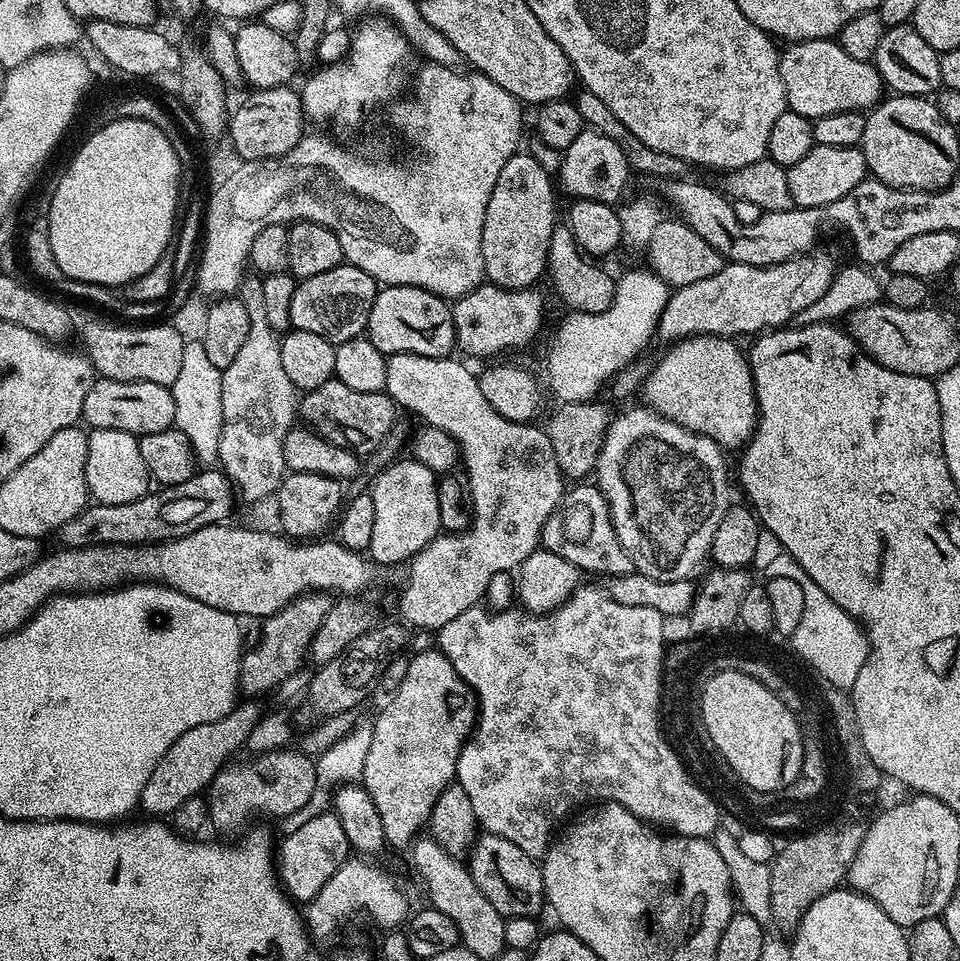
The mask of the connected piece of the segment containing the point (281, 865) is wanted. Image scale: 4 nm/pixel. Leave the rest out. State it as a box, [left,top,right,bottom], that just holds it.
[274,810,349,901]

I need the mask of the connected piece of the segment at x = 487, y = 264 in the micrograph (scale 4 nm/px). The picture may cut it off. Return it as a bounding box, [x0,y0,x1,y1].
[482,154,557,288]

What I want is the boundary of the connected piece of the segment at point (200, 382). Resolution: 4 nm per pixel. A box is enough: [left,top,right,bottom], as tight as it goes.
[170,339,222,466]

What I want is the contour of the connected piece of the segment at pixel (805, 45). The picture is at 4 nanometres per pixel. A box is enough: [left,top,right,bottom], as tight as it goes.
[780,39,886,121]

